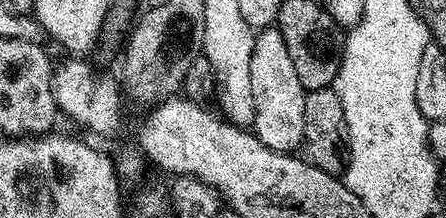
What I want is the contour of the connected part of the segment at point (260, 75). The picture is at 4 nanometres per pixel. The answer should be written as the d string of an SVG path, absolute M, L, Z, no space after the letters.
M273 26L261 28L255 33L253 56L250 58L250 78L253 84L253 102L256 113L251 127L256 137L270 150L295 153L304 143L306 130L306 98L302 82L294 71L294 62L286 51L286 42L282 42L280 29Z

